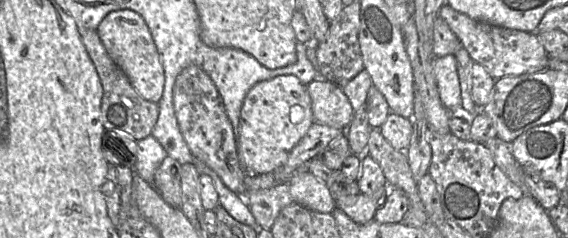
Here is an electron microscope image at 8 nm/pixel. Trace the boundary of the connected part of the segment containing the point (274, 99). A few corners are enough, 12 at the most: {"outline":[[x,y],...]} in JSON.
{"outline":[[298,77],[256,83],[236,139],[244,171],[281,168],[314,122]]}

